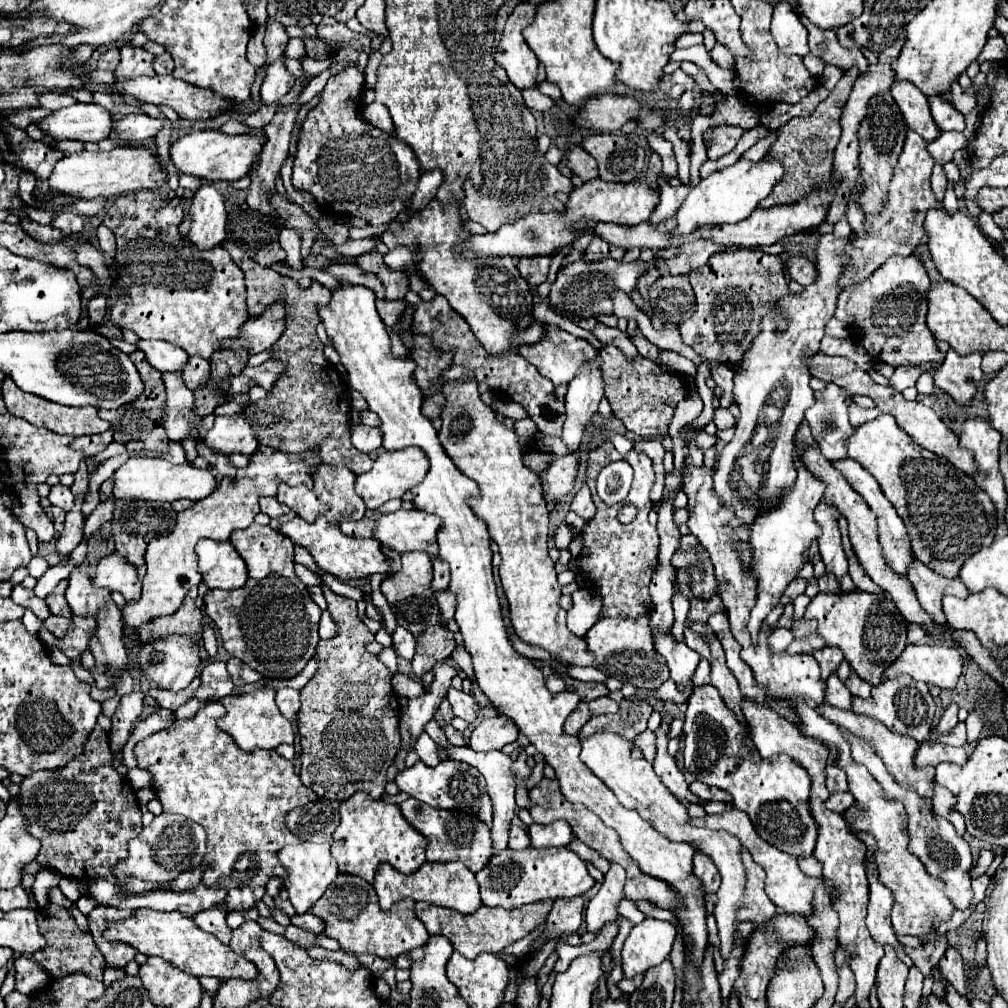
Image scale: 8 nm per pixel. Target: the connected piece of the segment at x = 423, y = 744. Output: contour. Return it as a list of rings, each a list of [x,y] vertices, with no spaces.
[[[422,733],[422,737],[416,741],[414,751],[418,753],[418,757],[420,757],[426,765],[438,765],[438,763],[440,763],[438,747],[436,747],[436,743],[430,739],[428,733]]]

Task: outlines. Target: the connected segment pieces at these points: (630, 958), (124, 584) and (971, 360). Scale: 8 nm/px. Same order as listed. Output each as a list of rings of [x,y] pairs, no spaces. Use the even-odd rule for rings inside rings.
[[[644,919],[634,925],[622,949],[622,971],[626,979],[638,973],[646,973],[650,967],[660,965],[668,959],[672,943],[676,937],[676,927],[668,921]]]
[[[112,553],[98,561],[92,585],[118,591],[124,595],[126,601],[136,601],[140,597],[140,587],[142,587],[136,569],[118,553]]]
[[[950,349],[946,353],[942,367],[934,375],[934,383],[942,391],[946,391],[954,401],[966,405],[974,397],[978,381],[984,379],[980,361],[982,361],[980,353],[958,355],[954,349]]]

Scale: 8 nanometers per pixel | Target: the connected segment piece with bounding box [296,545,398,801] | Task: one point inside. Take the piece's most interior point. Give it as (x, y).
(348, 707)

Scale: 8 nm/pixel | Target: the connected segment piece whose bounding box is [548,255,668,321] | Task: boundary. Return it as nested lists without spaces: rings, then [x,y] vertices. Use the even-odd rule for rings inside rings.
[[[654,255],[650,261],[636,259],[632,263],[624,263],[612,257],[606,257],[602,261],[574,261],[566,267],[560,267],[556,281],[550,285],[548,293],[548,305],[562,317],[574,321],[574,319],[590,319],[596,315],[614,315],[612,311],[612,295],[614,291],[622,291],[626,295],[632,295],[636,289],[636,281],[648,273],[652,267],[658,267],[666,263],[668,259]]]

